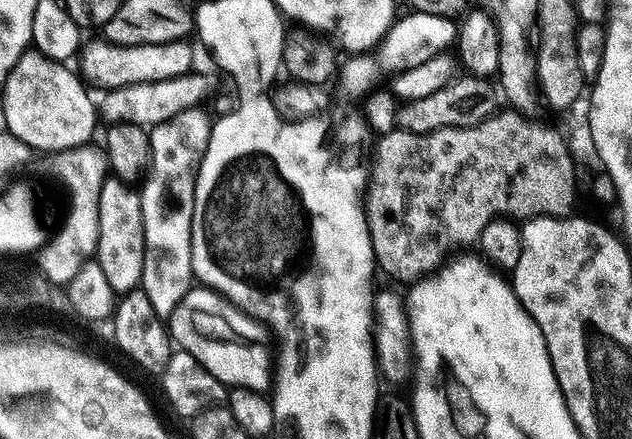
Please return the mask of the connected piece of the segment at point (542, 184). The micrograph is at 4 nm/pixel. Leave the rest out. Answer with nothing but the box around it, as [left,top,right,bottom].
[362,108,580,284]

